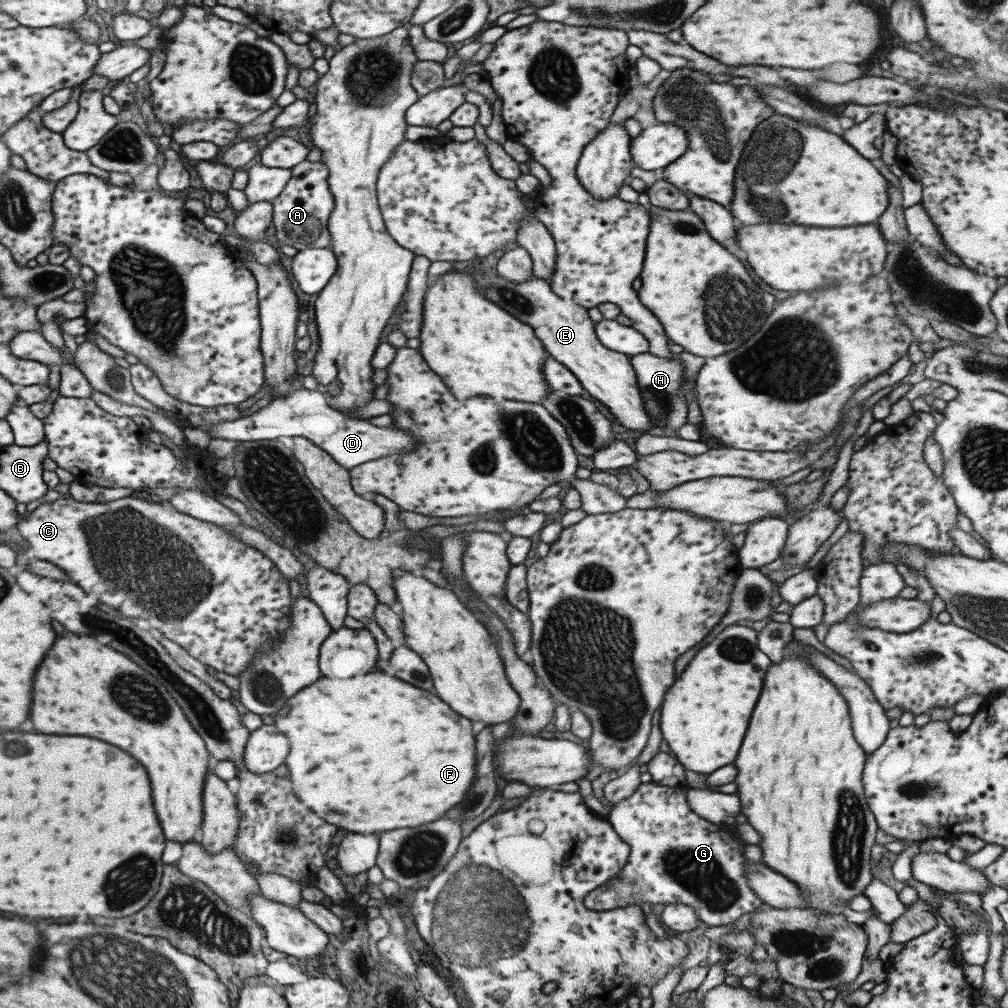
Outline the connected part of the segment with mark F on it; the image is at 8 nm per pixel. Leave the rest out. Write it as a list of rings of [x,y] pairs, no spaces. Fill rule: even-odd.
[[[381,672],[347,680],[319,678],[305,690],[295,692],[273,718],[273,725],[291,744],[285,766],[295,796],[323,816],[327,824],[349,832],[375,834],[433,822],[463,800],[475,778],[475,734],[471,722],[455,714],[437,696]]]

